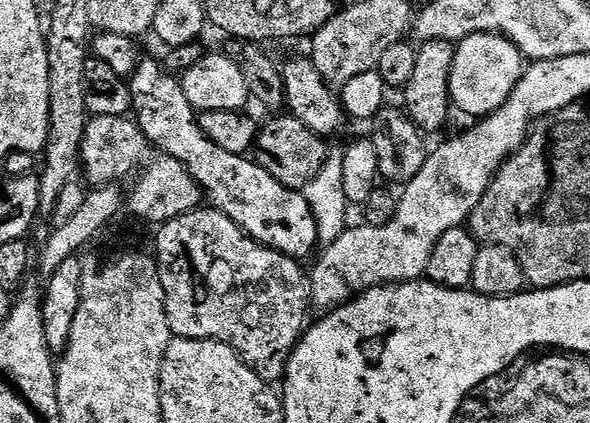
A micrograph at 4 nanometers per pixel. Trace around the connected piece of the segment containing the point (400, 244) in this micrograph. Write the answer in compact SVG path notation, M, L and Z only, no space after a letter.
M474 125L468 126L464 129L460 135L455 135L452 137L448 143L443 143L439 148L432 150L428 154L425 165L421 165L421 169L415 175L410 176L407 188L404 189L403 195L401 191L401 198L399 199L399 207L395 211L395 216L388 223L368 223L364 222L363 227L354 227L354 225L348 226L345 231L341 233L339 237L332 244L324 246L322 248L323 256L315 263L315 268L310 268L309 271L309 282L311 284L311 298L310 302L315 303L322 309L334 309L341 303L347 302L348 299L359 294L360 291L365 291L369 287L377 287L380 285L386 285L389 283L398 283L400 281L410 281L412 279L419 279L428 274L431 265L431 254L433 249L437 245L437 241L441 241L441 237L449 229L454 227L462 227L471 218L471 212L474 211L475 206L481 201L481 197L489 189L489 185L495 179L496 175L481 175L481 149L475 149L475 133L477 129Z

